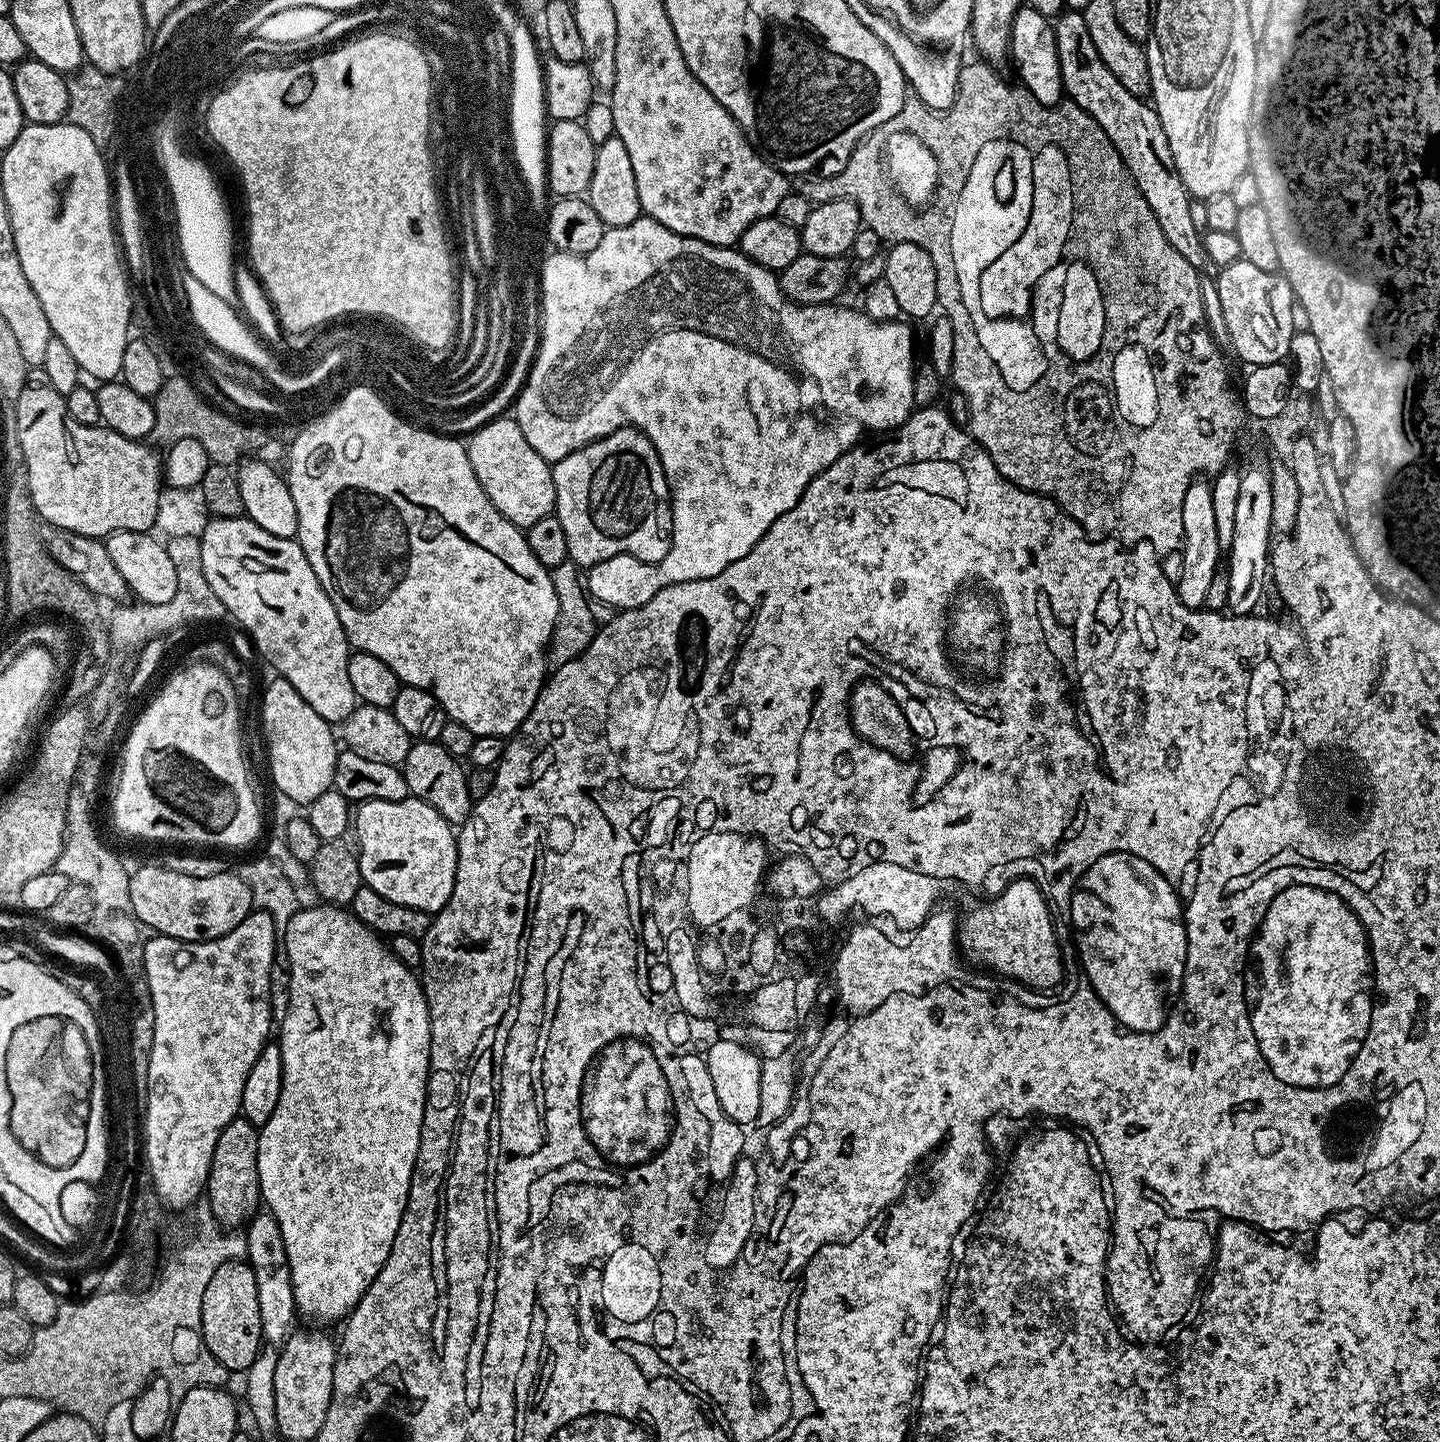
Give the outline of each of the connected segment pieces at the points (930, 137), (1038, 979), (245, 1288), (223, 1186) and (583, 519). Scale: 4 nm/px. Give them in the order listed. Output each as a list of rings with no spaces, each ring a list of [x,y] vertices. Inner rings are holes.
[[[975,59],[961,63],[956,97],[947,110],[935,112],[933,108],[927,108],[916,92],[908,90],[904,94],[902,110],[898,110],[898,114],[894,114],[894,118],[890,118],[890,122],[883,126],[885,133],[912,132],[934,154],[938,164],[938,182],[936,192],[923,210],[913,210],[905,204],[890,183],[882,163],[886,136],[880,130],[860,141],[850,154],[850,162],[838,174],[797,176],[791,181],[790,188],[802,198],[811,200],[813,205],[852,200],[858,206],[863,227],[874,230],[881,241],[914,242],[922,246],[930,258],[934,258],[934,274],[938,274],[936,303],[939,311],[944,311],[943,319],[952,332],[950,376],[960,376],[960,384],[955,387],[955,391],[963,397],[968,392],[968,384],[976,384],[976,388],[984,388],[984,396],[992,396],[992,400],[996,400],[996,392],[1004,396],[1004,388],[1000,388],[1000,376],[992,372],[988,356],[984,356],[984,352],[980,352],[980,344],[976,344],[976,332],[972,332],[972,324],[968,324],[968,312],[964,312],[964,304],[960,304],[960,288],[956,288],[956,272],[952,272],[952,256],[948,256],[946,245],[946,238],[950,238],[951,234],[955,203],[970,175],[974,158],[992,143],[988,139],[988,136],[992,136],[992,124],[1000,124],[1000,128],[1008,128],[1008,124],[1012,124],[1012,96],[1004,92],[1008,85],[1005,78],[992,69],[995,67],[991,63]],[[972,88],[984,92],[984,96],[975,96]],[[1000,96],[1004,96],[1004,100],[1000,100]]]
[[[1029,878],[1013,879],[995,898],[976,904],[958,920],[958,948],[964,951],[969,965],[981,964],[981,969],[1019,982],[1033,990],[1052,990],[1064,976],[1052,916],[1044,901],[1041,885]]]
[[[226,1261],[207,1283],[202,1299],[202,1334],[210,1354],[229,1373],[243,1373],[262,1347],[262,1318],[259,1317],[258,1286],[247,1262]]]
[[[243,1118],[232,1120],[222,1130],[218,1146],[214,1146],[212,1173],[208,1176],[206,1201],[212,1209],[210,1215],[225,1230],[240,1230],[261,1211],[260,1179],[258,1178],[258,1138],[259,1131]]]
[[[631,426],[590,442],[551,465],[556,491],[554,515],[566,533],[568,560],[581,570],[615,556],[633,556],[643,564],[658,564],[672,545],[672,501],[668,480],[655,446],[645,432]]]

